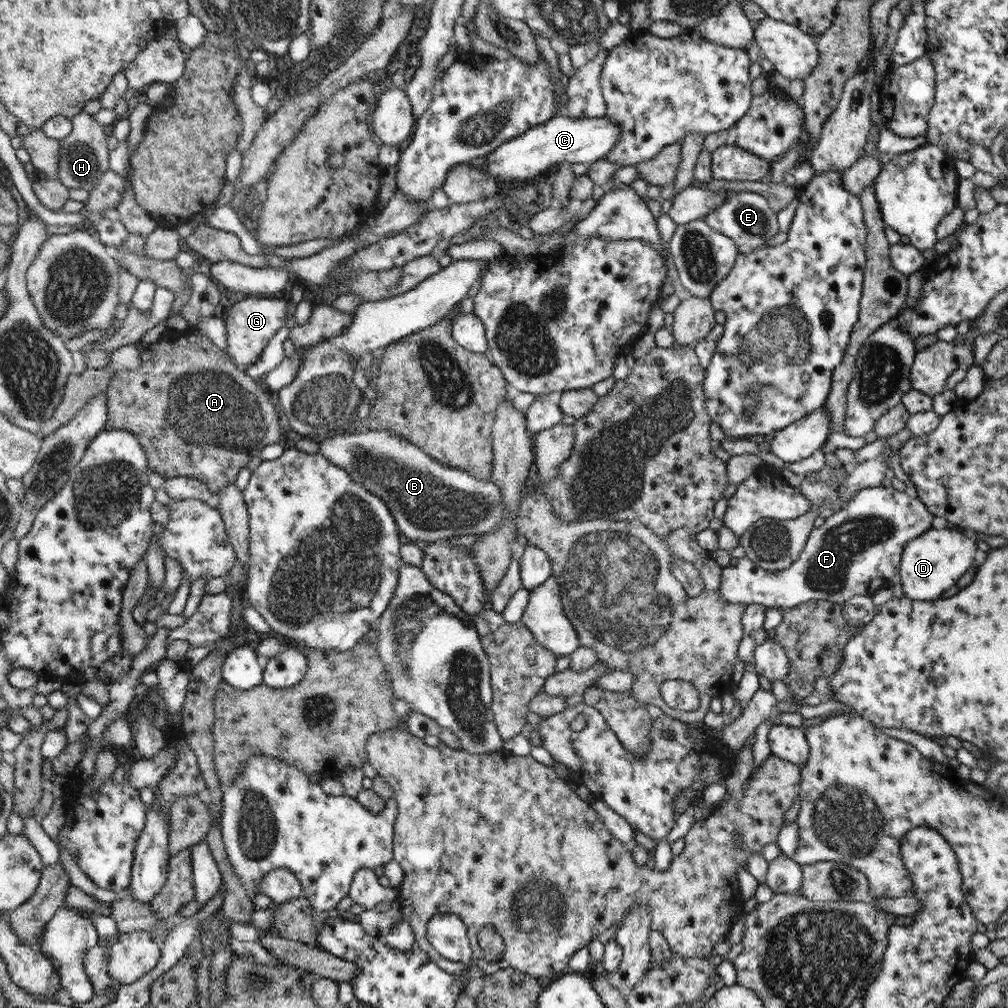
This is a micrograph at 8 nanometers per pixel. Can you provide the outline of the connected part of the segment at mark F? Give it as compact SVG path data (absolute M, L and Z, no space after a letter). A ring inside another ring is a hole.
M883 485L864 488L852 495L847 507L827 514L824 524L818 528L812 527L803 551L790 568L778 572L766 571L748 557L742 557L730 567L723 568L720 593L723 600L728 602L764 604L769 610L777 608L783 611L812 600L843 605L846 600L858 594L871 597L878 588L882 588L882 584L886 584L886 580L898 573L900 556L903 556L902 548L906 548L908 542L930 530L932 523L933 514L918 497L908 496L906 492L898 492L896 488L886 488Z

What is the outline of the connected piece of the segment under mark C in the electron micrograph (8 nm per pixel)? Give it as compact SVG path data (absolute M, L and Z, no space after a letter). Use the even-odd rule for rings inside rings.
M558 114L546 124L535 126L496 148L488 154L486 164L480 166L485 173L492 175L496 182L502 184L528 181L538 174L546 173L550 170L550 166L559 165L561 162L590 164L604 159L616 146L620 137L621 126L610 122L606 116L602 119L573 119Z

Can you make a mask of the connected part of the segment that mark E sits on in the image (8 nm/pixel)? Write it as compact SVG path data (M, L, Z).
M730 191L727 194L727 202L722 207L715 208L703 220L706 220L708 226L711 226L716 232L730 237L748 252L765 247L764 242L768 242L778 232L776 215L777 212L768 206L768 200L763 195L754 194L750 191Z

